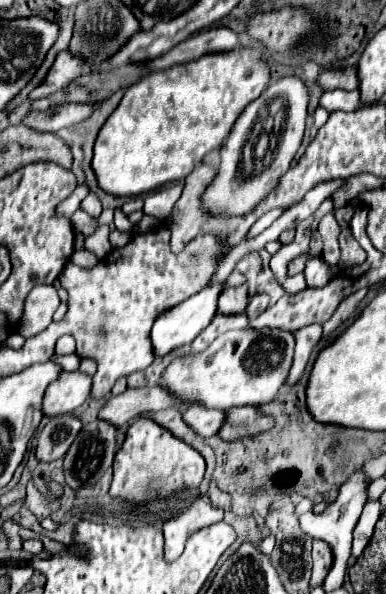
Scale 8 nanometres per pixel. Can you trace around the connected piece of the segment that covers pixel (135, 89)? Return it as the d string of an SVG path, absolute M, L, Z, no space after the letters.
M235 48L235 52L205 54L197 60L175 64L167 72L155 72L129 86L119 106L107 118L97 134L93 146L91 168L97 176L97 184L111 196L137 196L157 190L169 182L183 180L203 156L223 144L231 132L237 116L269 86L269 66L263 60L263 52L257 48Z

